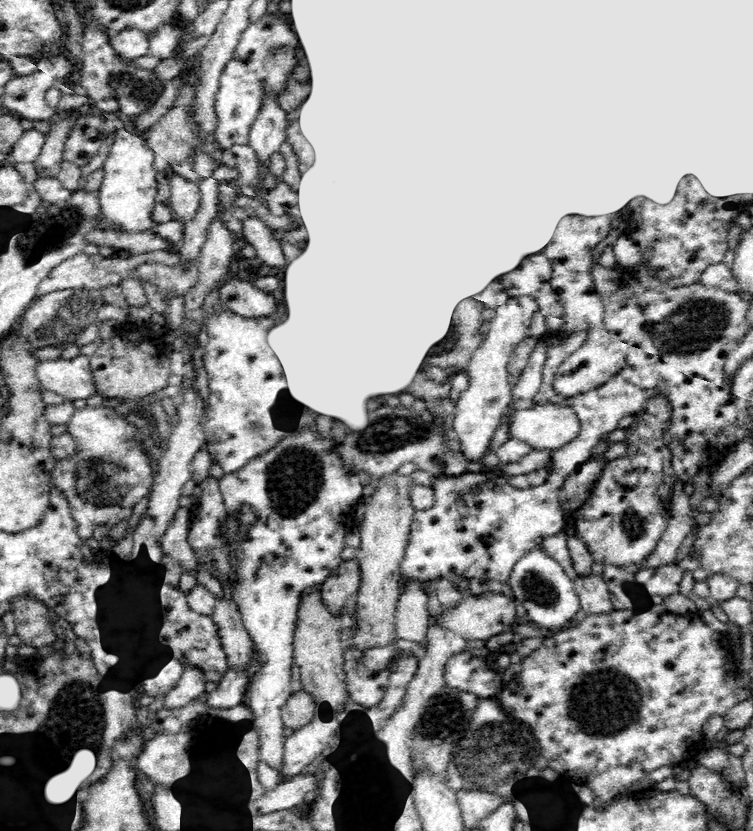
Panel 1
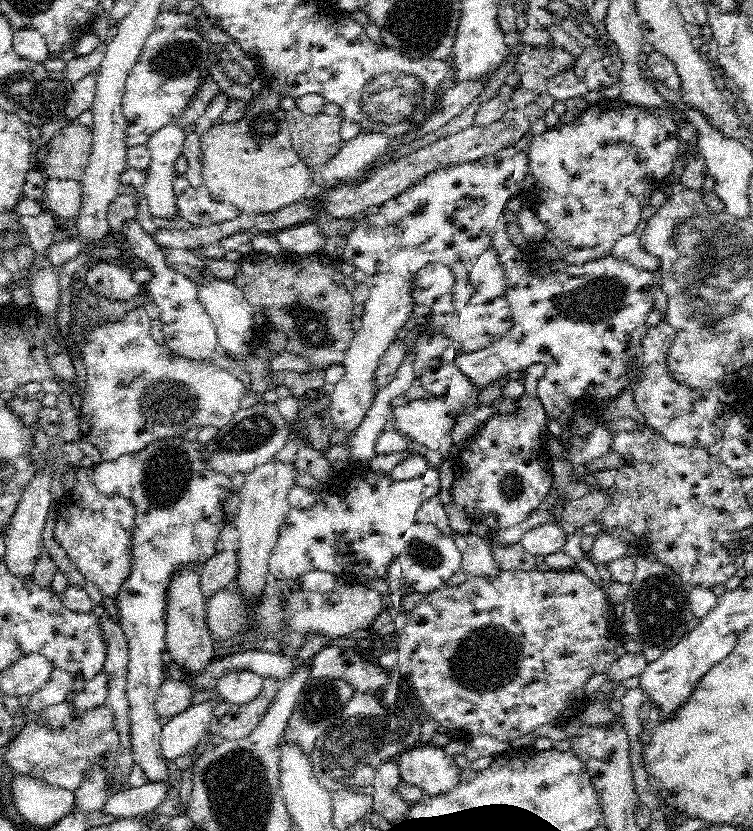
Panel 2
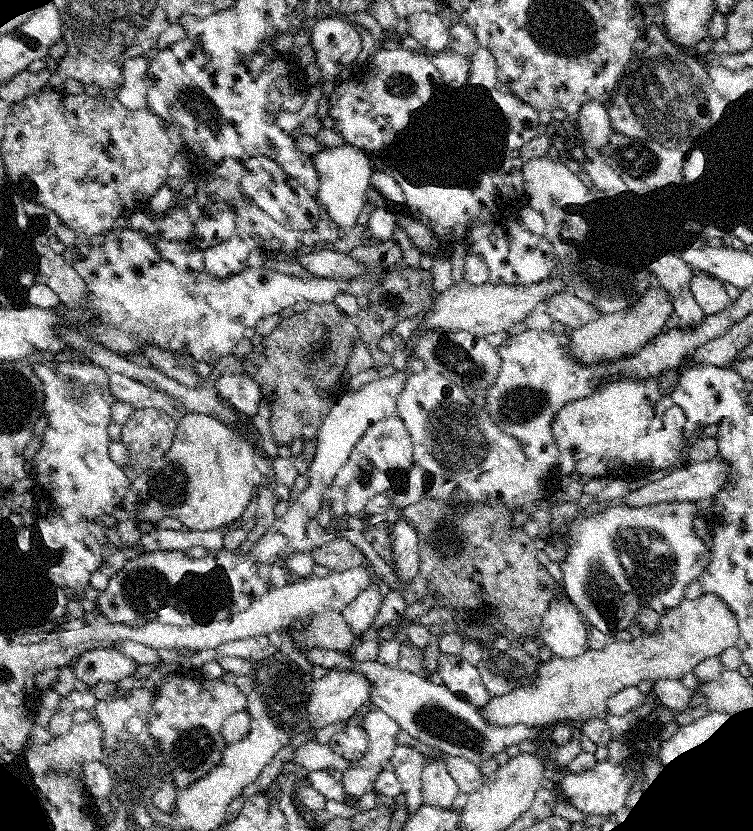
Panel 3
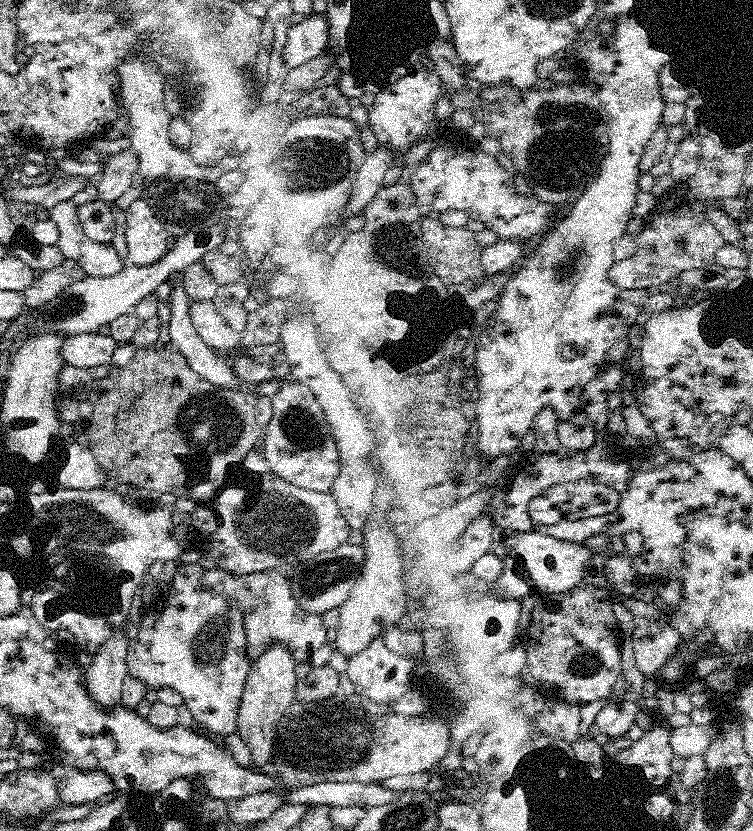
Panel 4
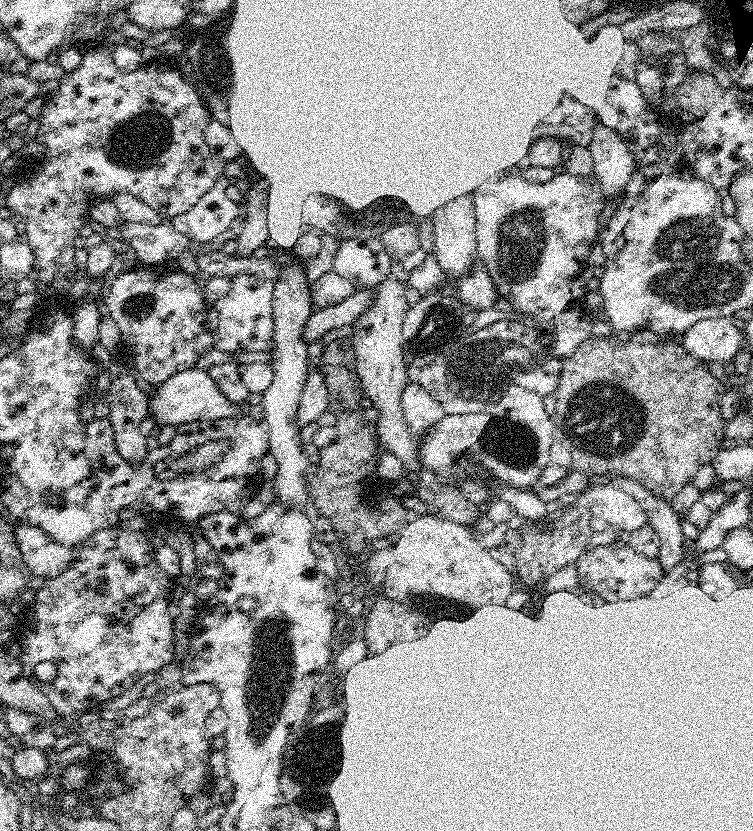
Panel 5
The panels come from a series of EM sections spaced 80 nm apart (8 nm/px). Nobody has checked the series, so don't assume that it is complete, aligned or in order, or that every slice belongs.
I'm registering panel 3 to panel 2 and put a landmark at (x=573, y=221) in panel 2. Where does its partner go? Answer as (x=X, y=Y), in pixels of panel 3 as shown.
(x=137, y=158)

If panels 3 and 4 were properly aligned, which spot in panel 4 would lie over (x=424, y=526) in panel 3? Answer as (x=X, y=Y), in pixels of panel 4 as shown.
(x=232, y=412)

